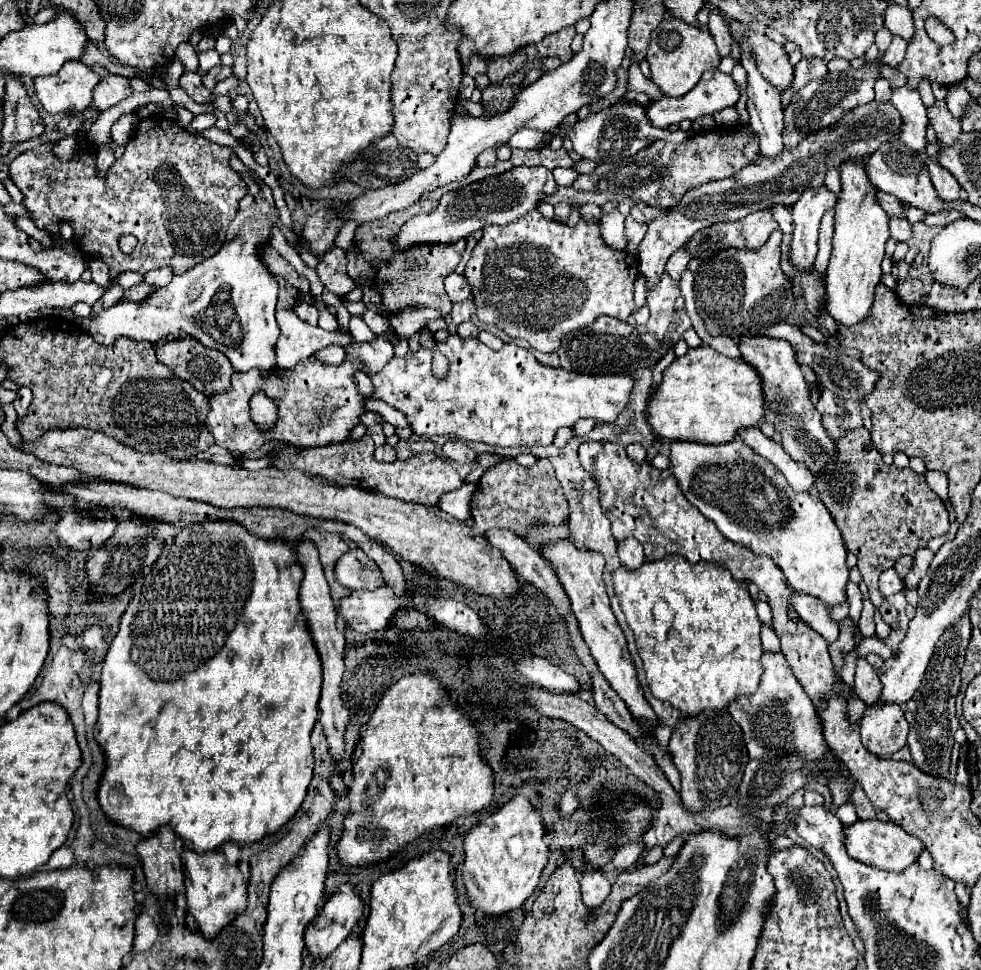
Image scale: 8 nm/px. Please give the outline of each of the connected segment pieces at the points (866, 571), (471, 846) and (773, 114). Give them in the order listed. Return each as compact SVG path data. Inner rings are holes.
M864 426L848 430L844 438L836 440L836 446L840 452L838 462L826 466L826 476L816 478L816 490L834 516L846 548L858 556L858 568L870 590L872 604L878 606L882 618L896 628L898 612L880 596L878 576L892 568L896 558L914 554L926 548L928 540L946 534L950 528L950 514L946 504L928 488L922 474L910 468L886 468Z
M512 798L496 814L482 820L464 838L464 870L462 880L466 896L474 910L484 914L508 914L520 908L536 890L540 874L548 862L548 846L544 844L544 826L538 812L526 798Z
M744 42L742 46L742 66L748 72L748 114L750 128L760 138L762 156L774 160L784 150L782 144L782 104L780 94L772 84L756 70L756 64L750 56L750 46Z

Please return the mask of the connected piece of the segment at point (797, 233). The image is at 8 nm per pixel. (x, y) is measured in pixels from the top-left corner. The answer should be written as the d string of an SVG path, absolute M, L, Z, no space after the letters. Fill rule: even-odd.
M812 188L800 196L800 200L792 206L794 216L794 232L792 232L792 244L790 244L790 264L798 268L798 272L812 270L814 258L816 258L816 240L818 240L818 228L820 218L826 210L830 210L836 204L836 196L826 188Z

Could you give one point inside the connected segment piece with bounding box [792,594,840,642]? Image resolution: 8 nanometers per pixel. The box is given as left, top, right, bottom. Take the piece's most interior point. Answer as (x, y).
(812, 611)

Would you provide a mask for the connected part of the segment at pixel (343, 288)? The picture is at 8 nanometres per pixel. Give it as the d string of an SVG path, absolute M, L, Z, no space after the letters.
M332 248L316 266L316 274L322 280L324 288L334 292L336 296L344 296L354 288L354 280L346 274L346 264L346 252L340 248Z

